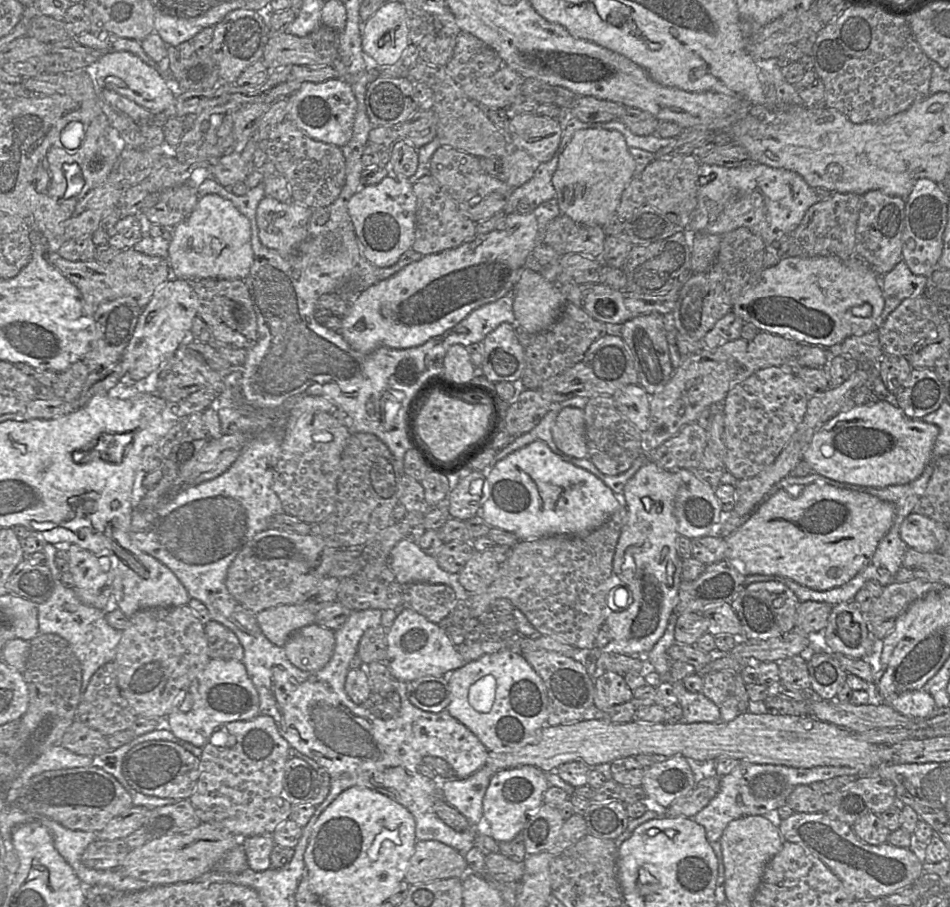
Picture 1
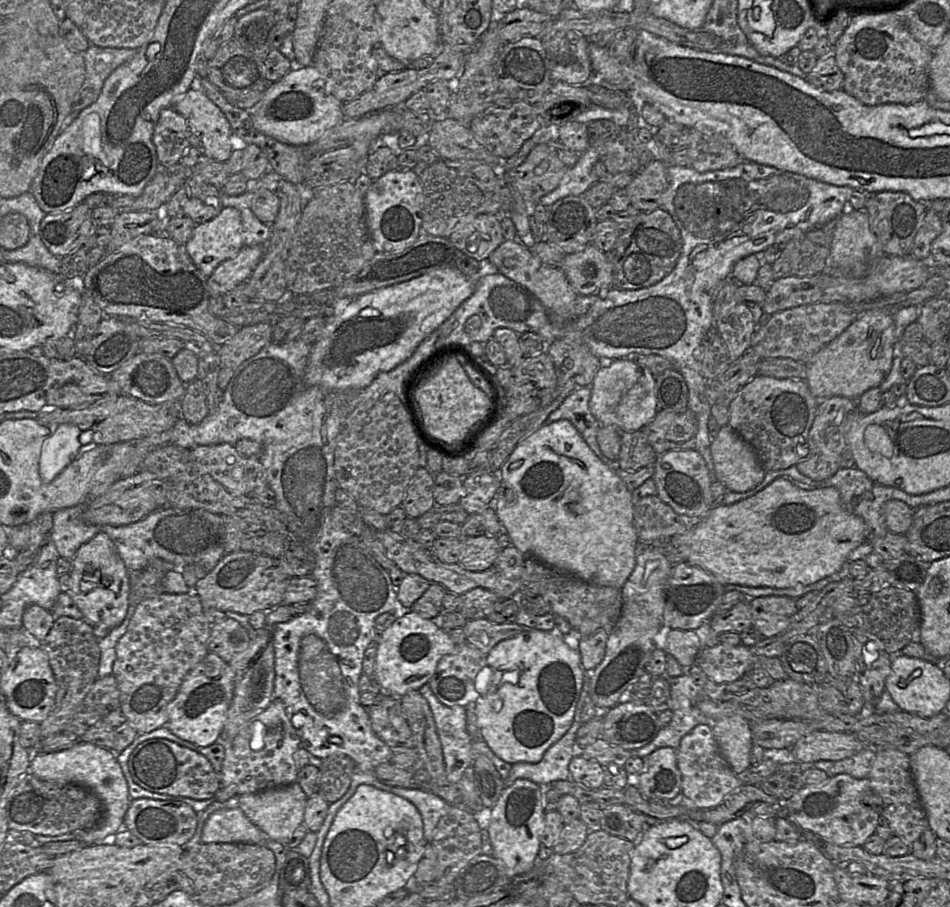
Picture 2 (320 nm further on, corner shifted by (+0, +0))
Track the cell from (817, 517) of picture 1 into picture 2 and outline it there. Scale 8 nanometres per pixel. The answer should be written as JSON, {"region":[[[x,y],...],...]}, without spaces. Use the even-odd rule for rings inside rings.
{"region":[[[778,477],[748,498],[730,505],[714,505],[696,525],[683,534],[672,536],[671,541],[674,546],[688,546],[688,562],[709,572],[723,585],[794,588],[816,583],[838,572],[850,552],[862,543],[865,529],[861,517],[844,509],[837,488],[806,490],[787,478]]]}

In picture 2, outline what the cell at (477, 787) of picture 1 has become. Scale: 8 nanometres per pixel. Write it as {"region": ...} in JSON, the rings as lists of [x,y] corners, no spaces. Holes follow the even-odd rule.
{"region":[[[585,675],[584,684],[580,692],[574,720],[569,730],[550,748],[546,750],[542,759],[536,764],[525,762],[516,763],[511,766],[506,786],[517,779],[529,780],[539,787],[549,786],[555,781],[567,781],[570,779],[569,763],[574,756],[582,756],[581,751],[575,743],[576,732],[580,727],[580,716],[582,709],[589,697],[589,681]]]}

